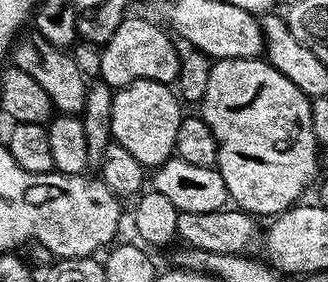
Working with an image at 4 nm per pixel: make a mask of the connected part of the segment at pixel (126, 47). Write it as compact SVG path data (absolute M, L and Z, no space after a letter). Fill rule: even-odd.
M126 17L119 25L119 29L115 29L112 37L100 48L100 82L114 89L129 86L135 81L176 84L181 64L181 51L176 47L178 44L174 36L164 26L161 27L156 27L149 19Z

